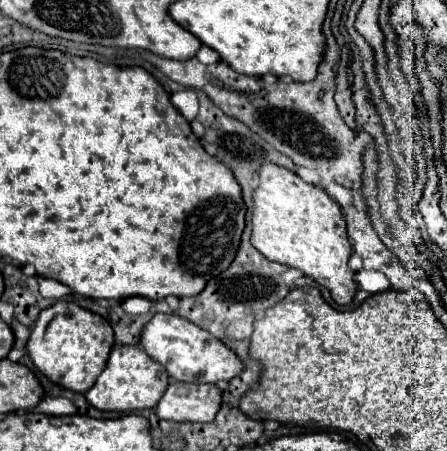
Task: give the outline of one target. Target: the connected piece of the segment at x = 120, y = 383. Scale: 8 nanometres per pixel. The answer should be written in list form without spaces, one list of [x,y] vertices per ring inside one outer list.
[[[114,346],[104,372],[96,378],[92,390],[88,390],[84,396],[98,410],[132,412],[154,408],[162,398],[162,394],[166,392],[166,386],[168,374],[164,366],[156,364],[140,346]]]

